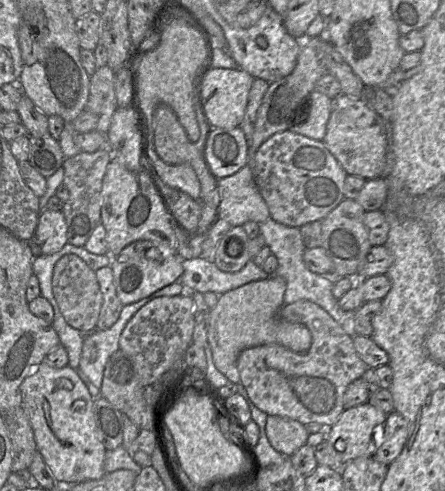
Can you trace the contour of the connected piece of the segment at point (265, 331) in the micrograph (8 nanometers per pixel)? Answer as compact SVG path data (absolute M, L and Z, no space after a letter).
M281 276L252 281L219 295L217 304L210 310L207 338L213 362L230 382L240 382L237 359L246 348L277 344L296 353L309 350L312 339L307 327L286 321L280 316L285 290L286 281Z

